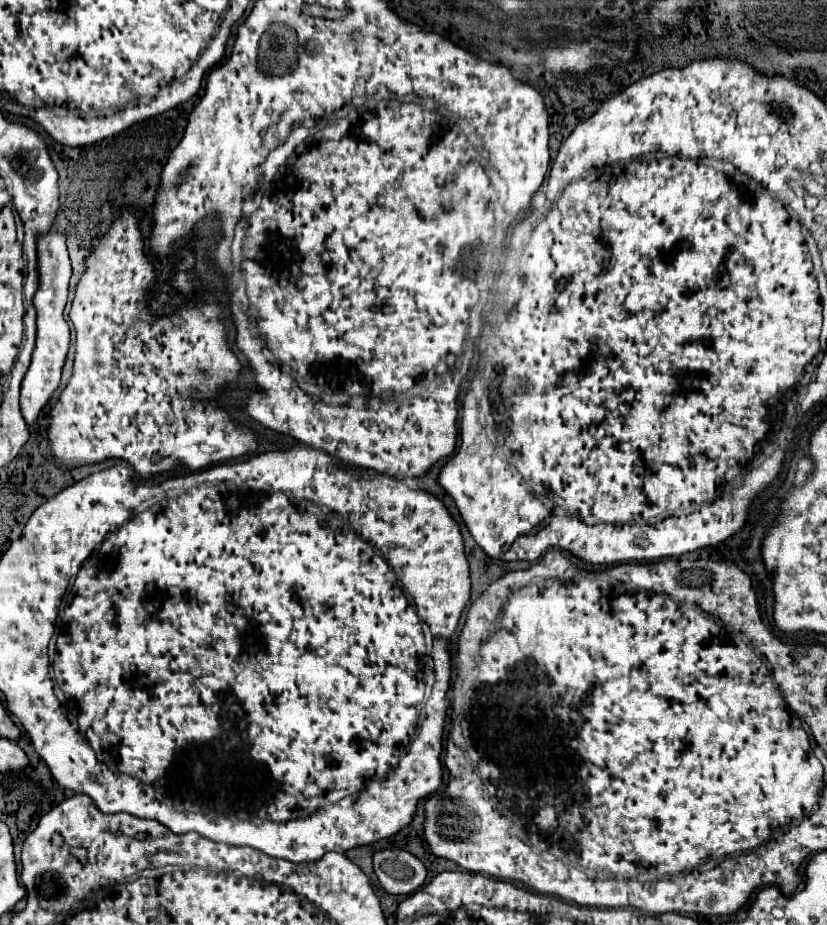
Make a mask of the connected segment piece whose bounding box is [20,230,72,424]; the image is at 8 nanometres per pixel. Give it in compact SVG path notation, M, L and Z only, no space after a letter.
M46 232L36 238L38 242L38 292L34 294L34 308L38 314L38 336L36 348L32 356L32 364L22 380L20 394L20 412L26 424L34 424L38 420L40 410L48 404L52 392L60 386L60 374L66 360L68 344L70 344L70 326L64 320L64 306L68 300L68 284L72 276L70 258L66 252L66 240L60 232Z

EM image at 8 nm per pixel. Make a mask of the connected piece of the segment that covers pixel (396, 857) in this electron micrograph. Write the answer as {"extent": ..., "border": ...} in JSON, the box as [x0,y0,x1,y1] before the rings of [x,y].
{"extent":[374,850,426,894],"border":[[[380,850],[374,854],[374,874],[390,894],[412,894],[426,880],[424,864],[406,850]]]}

